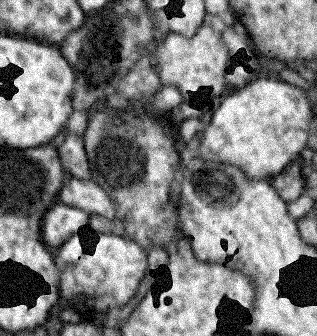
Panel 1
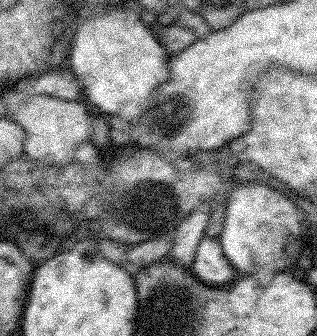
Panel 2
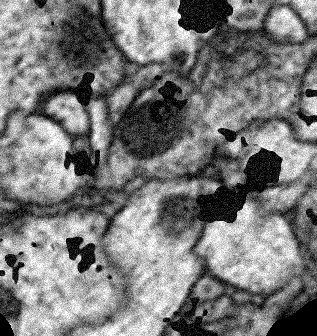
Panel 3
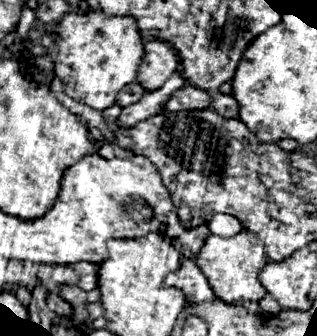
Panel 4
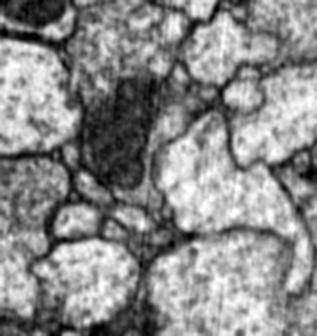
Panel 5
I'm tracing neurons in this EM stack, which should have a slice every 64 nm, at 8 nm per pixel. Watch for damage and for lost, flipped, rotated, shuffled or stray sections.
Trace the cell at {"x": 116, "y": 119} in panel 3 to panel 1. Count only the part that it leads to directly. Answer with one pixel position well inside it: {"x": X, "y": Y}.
{"x": 72, "y": 152}

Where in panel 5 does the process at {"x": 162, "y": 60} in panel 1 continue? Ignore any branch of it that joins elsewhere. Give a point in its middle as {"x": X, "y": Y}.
{"x": 215, "y": 53}

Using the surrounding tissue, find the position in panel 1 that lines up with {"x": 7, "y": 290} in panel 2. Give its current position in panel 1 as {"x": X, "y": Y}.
{"x": 34, "y": 18}

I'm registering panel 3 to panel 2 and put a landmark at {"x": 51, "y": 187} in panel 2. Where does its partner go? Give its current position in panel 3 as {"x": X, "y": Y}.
{"x": 244, "y": 100}

